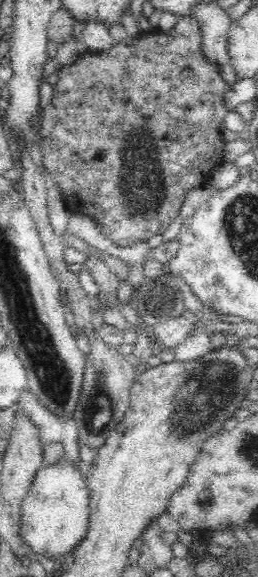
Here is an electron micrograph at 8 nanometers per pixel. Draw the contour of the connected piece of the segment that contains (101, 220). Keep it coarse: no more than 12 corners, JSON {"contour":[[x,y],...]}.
{"contour":[[200,22],[57,70],[43,163],[113,244],[223,164]]}

